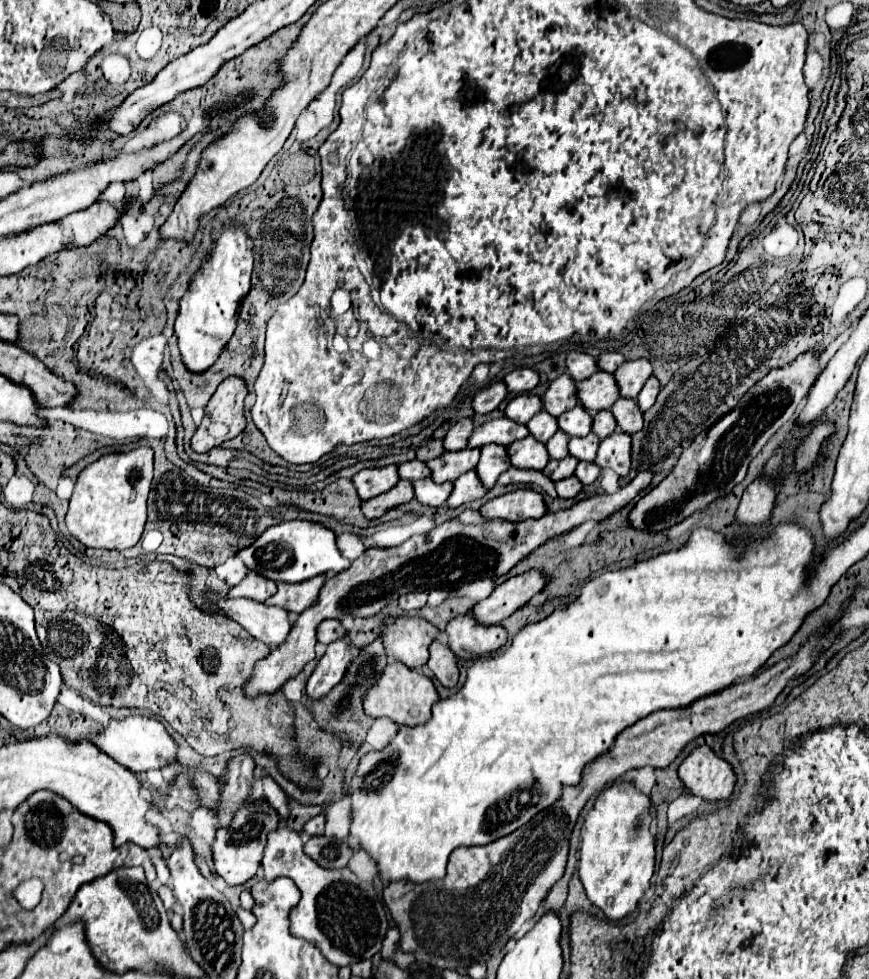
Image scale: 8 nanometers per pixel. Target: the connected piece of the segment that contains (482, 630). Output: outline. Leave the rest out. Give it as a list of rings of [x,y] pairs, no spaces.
[[[457,616],[447,624],[447,646],[459,660],[487,658],[507,644],[503,626],[483,626],[471,616]]]

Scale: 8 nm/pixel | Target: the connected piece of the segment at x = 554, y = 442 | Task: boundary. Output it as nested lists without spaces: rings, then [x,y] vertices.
[[[557,432],[549,442],[547,442],[547,450],[549,450],[549,456],[551,458],[565,458],[569,456],[569,450],[567,450],[567,444],[569,444],[569,438],[565,438],[565,432]]]

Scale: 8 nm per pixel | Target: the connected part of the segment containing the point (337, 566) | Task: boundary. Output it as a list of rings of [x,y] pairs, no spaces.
[[[285,520],[271,528],[267,528],[251,546],[243,548],[235,554],[243,564],[275,582],[303,582],[317,574],[337,574],[345,568],[349,568],[349,560],[341,556],[335,534],[325,528],[323,524],[311,522],[311,520]]]

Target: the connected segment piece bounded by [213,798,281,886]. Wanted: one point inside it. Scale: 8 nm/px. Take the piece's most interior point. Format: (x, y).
(237, 850)

